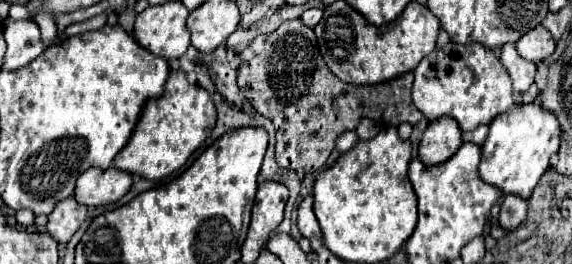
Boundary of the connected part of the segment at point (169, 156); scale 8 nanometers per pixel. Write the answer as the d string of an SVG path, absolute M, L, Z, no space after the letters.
M173 70L167 78L163 96L145 102L135 130L123 150L113 158L113 166L149 180L161 180L187 162L187 158L203 144L207 130L213 128L213 124L215 106L207 90L197 84L189 84L183 70Z

